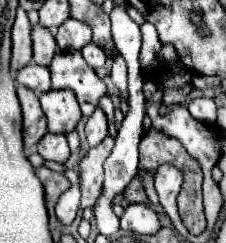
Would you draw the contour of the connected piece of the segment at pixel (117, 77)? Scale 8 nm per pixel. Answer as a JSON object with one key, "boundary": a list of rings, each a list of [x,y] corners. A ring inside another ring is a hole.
{"boundary":[[[118,56],[114,60],[114,66],[112,66],[112,82],[120,90],[118,100],[122,104],[126,104],[128,102],[128,78],[126,78],[126,62],[124,62],[122,56]]]}

